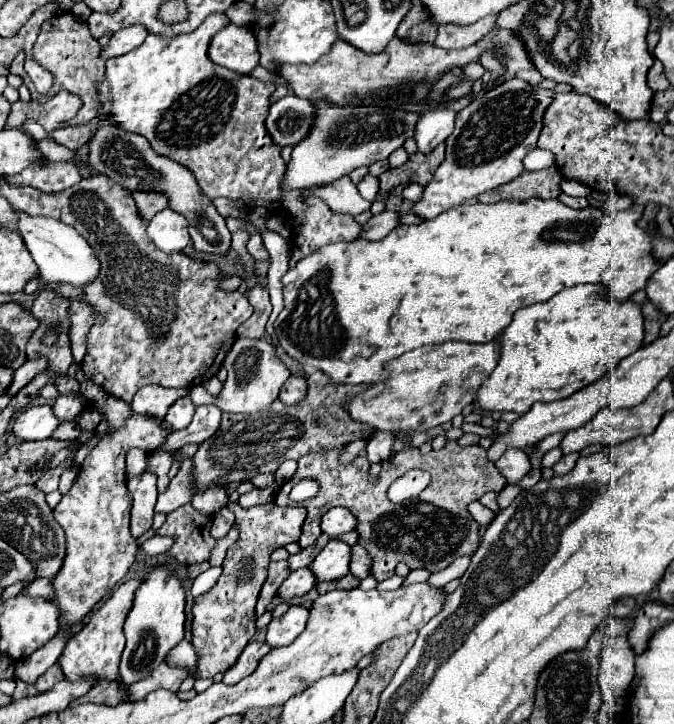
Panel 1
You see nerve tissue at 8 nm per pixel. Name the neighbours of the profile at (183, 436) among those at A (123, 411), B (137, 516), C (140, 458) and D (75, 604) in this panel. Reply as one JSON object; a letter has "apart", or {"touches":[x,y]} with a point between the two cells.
{"A":"apart","B":"apart","C":"apart","D":{"touches":[166,438]}}

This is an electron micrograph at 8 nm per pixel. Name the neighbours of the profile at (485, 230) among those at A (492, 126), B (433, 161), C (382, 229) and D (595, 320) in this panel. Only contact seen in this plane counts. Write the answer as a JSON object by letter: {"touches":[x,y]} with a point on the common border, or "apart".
{"A":{"touches":[444,211]},"B":"apart","C":{"touches":[378,239]},"D":{"touches":[560,292]}}

